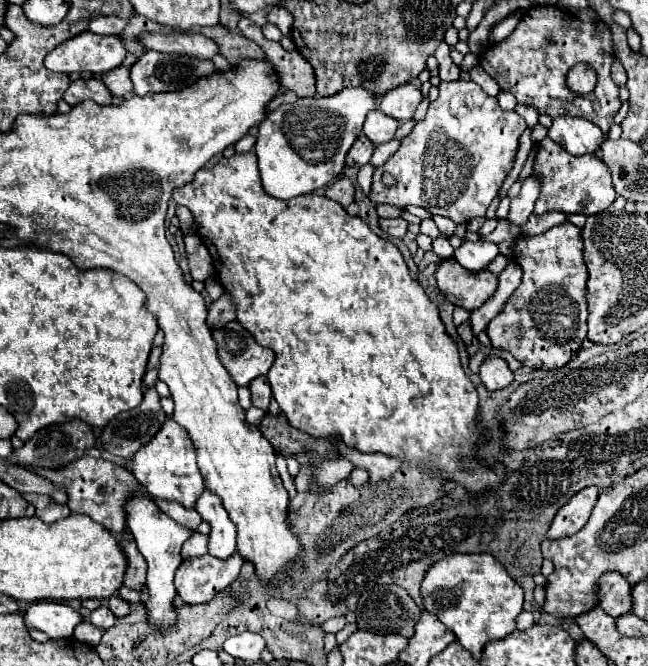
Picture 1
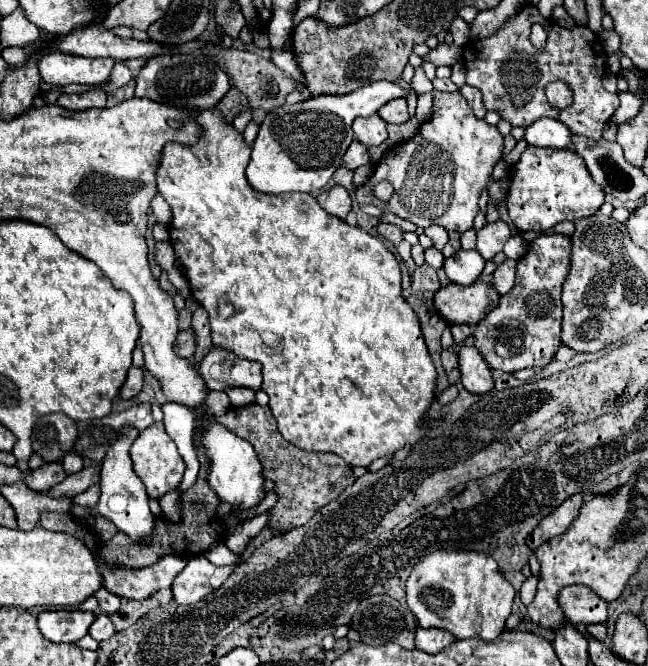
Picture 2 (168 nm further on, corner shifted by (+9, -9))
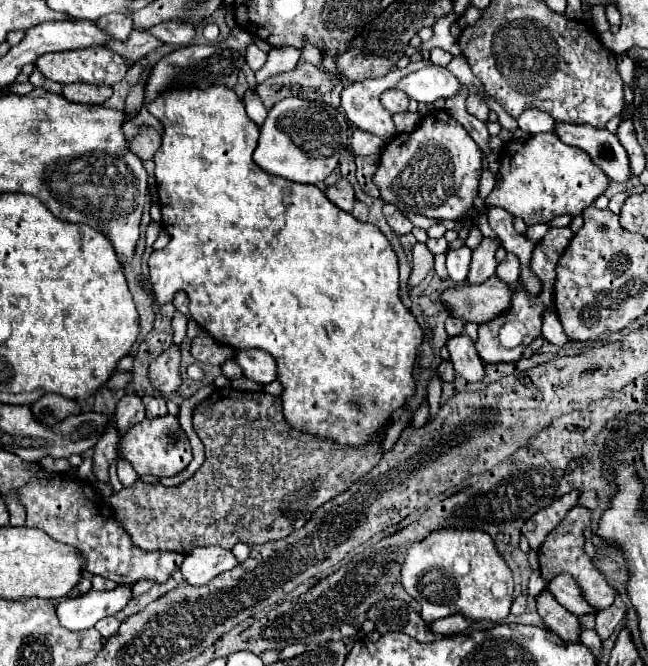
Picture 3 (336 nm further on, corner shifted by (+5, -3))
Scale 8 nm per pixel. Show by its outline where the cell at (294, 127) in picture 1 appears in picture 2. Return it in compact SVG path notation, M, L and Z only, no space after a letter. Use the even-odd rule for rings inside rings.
M381 80L377 84L367 84L365 88L359 88L357 92L345 94L345 96L319 96L319 98L309 98L307 102L299 104L285 104L273 112L269 112L259 128L259 134L253 142L253 152L251 152L251 162L247 166L247 180L251 186L259 192L265 194L283 194L283 192L317 192L321 190L335 170L341 166L341 158L349 144L353 142L353 130L351 124L357 116L371 116L375 114L385 102L393 98L407 98L409 94L417 94L413 88L403 88L395 82Z

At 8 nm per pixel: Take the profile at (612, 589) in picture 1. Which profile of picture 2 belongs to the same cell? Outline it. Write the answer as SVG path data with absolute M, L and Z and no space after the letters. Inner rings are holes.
M565 586L559 592L559 604L563 616L577 624L601 624L607 620L607 604L595 596L587 586Z

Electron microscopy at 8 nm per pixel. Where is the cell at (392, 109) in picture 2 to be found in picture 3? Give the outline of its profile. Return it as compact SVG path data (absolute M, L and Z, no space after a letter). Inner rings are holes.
M385 90L381 94L381 102L389 112L405 112L409 106L407 94L401 94L401 90Z

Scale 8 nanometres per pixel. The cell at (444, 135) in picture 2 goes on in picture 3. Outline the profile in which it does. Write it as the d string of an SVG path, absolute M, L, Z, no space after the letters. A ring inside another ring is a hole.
M433 110L419 122L417 130L413 130L411 134L397 134L393 140L387 142L373 182L377 184L381 198L393 204L401 212L413 212L437 220L459 220L469 216L475 208L473 202L479 194L481 170L483 170L483 152L469 136L469 132L445 110Z

